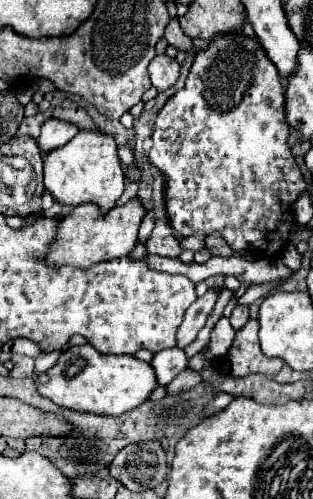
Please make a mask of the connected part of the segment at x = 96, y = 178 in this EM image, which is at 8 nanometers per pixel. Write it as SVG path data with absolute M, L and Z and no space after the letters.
M79 131L63 147L45 153L45 189L65 205L81 205L87 201L99 203L103 211L115 207L123 193L125 173L117 153L117 141L109 133L101 131Z

